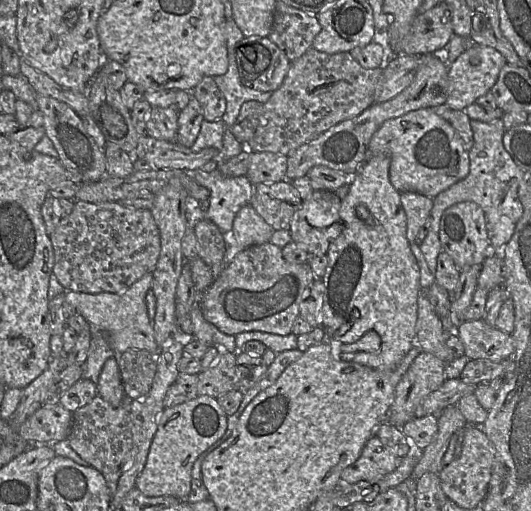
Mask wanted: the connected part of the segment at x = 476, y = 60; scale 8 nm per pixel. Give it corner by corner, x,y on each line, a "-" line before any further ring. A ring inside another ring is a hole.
470,46
448,67
448,97
444,105
452,110
463,111
468,106
475,104
479,97
490,92
498,79
500,70
506,63
503,55
492,47

